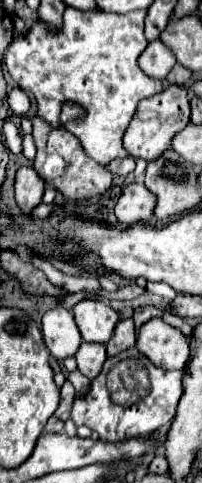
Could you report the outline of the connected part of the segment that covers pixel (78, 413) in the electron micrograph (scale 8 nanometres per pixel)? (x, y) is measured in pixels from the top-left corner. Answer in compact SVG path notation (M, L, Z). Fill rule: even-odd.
M119 354L119 356L113 356L113 358L107 358L107 362L103 364L103 372L91 380L91 386L89 386L89 392L85 396L77 396L75 402L73 402L73 410L71 410L71 418L77 426L89 426L91 430L95 430L99 434L101 440L105 442L123 442L127 438L145 438L145 434L153 434L157 432L157 428L161 428L163 424L171 422L175 418L175 410L177 410L177 402L183 394L183 386L181 386L181 378L183 378L183 372L169 372L169 370L161 370L157 366L153 366L147 358L139 356L143 360L143 364L147 366L149 370L149 378L151 378L151 392L147 398L139 400L137 404L131 404L131 406L121 406L121 404L115 404L111 400L111 396L107 394L107 386L105 386L105 376L109 372L109 368L119 362L125 354Z

